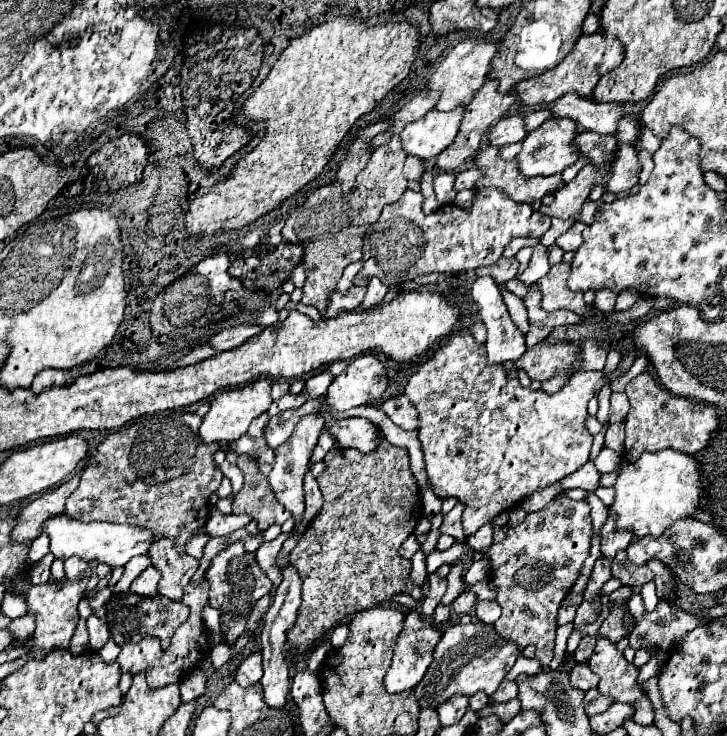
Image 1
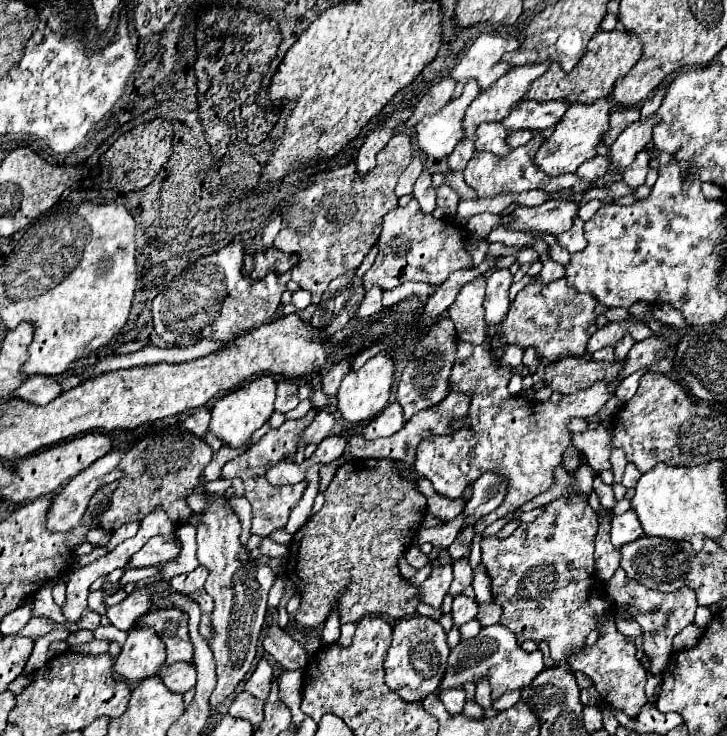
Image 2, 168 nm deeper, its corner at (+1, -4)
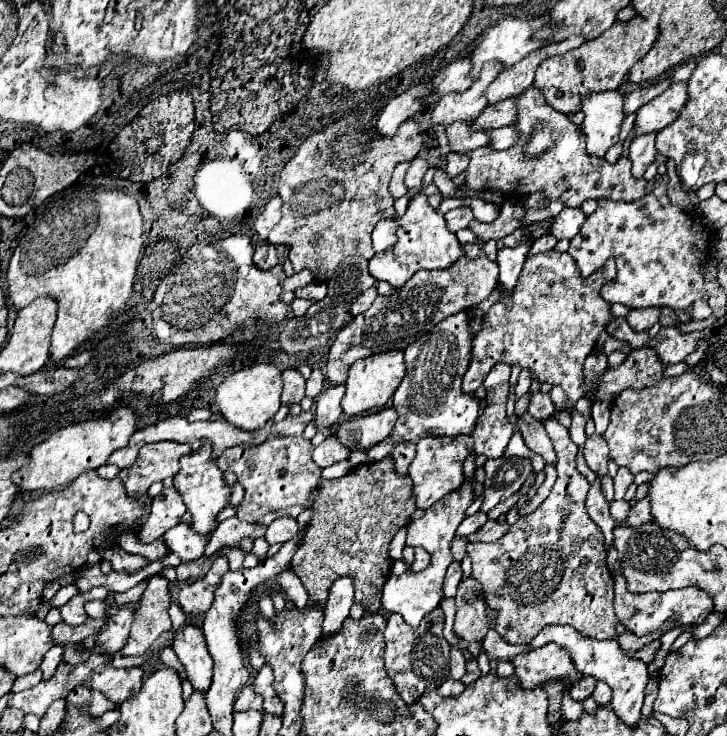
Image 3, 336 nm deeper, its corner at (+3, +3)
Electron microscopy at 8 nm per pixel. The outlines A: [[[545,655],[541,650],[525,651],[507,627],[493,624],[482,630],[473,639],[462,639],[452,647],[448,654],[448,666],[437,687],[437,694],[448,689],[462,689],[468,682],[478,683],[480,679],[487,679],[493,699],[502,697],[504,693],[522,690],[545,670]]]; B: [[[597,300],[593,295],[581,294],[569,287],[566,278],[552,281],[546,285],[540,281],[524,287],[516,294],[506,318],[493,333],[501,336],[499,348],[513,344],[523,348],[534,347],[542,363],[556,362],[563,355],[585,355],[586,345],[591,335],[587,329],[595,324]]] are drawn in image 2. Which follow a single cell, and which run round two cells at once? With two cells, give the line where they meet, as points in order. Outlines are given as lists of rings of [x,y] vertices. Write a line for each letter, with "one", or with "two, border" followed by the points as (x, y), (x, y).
A: one
B: one

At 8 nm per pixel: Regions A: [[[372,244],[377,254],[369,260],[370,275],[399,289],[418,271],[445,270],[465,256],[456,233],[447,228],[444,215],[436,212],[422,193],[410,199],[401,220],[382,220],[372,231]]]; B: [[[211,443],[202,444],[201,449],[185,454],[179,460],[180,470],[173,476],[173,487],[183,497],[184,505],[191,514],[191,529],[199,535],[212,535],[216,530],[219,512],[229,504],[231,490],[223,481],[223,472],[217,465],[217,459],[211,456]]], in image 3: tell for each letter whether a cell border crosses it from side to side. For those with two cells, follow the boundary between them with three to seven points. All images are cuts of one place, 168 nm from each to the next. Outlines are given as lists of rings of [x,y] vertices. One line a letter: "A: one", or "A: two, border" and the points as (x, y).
A: two, border (400, 220), (394, 243), (377, 252)
B: one

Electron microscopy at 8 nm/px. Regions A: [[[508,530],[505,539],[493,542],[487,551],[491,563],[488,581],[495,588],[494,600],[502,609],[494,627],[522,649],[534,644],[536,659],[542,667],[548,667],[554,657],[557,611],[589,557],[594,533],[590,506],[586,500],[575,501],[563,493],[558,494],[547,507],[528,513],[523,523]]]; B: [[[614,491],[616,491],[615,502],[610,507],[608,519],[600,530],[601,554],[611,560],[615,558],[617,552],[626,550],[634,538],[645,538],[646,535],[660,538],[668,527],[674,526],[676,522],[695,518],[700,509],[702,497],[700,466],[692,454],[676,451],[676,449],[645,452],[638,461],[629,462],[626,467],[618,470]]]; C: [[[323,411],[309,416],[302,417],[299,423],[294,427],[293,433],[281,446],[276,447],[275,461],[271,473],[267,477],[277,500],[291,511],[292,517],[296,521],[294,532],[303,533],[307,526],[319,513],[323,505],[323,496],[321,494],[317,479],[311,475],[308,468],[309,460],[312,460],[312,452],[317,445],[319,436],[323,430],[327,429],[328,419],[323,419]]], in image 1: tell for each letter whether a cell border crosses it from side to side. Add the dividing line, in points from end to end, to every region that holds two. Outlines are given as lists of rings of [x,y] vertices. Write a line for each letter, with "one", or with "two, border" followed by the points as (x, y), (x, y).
A: one
B: two, border (610, 511), (612, 510), (617, 516), (615, 524), (622, 529), (628, 529), (634, 537)
C: two, border (308, 469), (303, 475), (302, 516), (296, 522)

